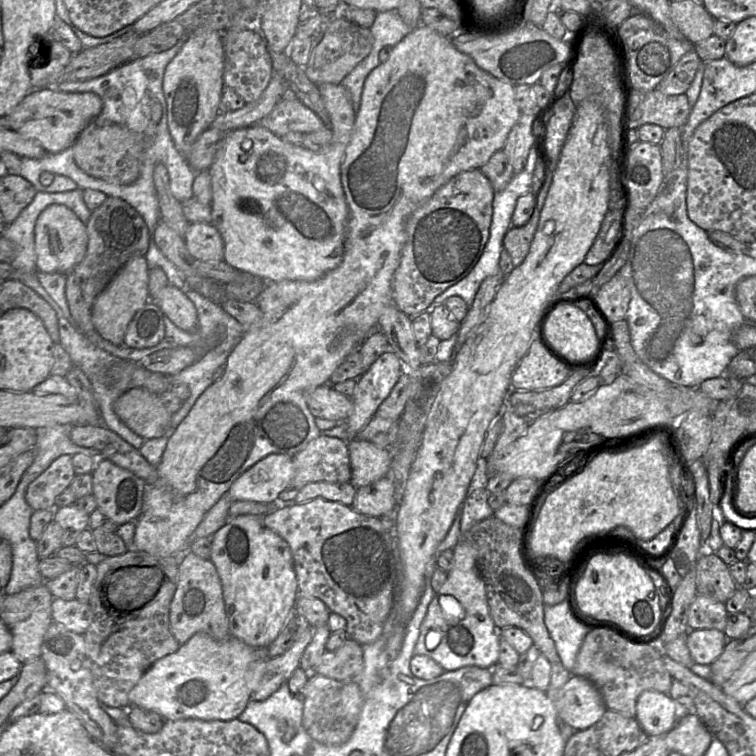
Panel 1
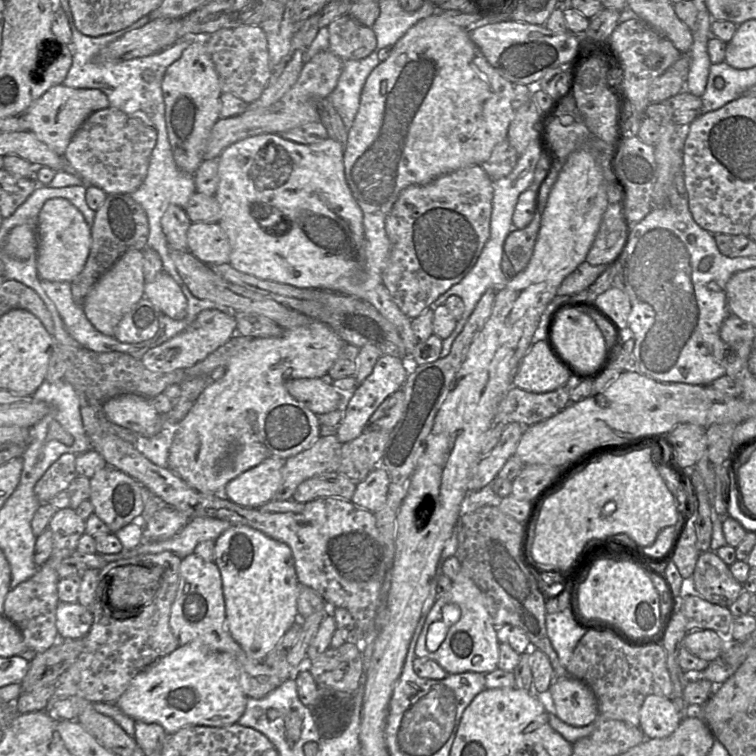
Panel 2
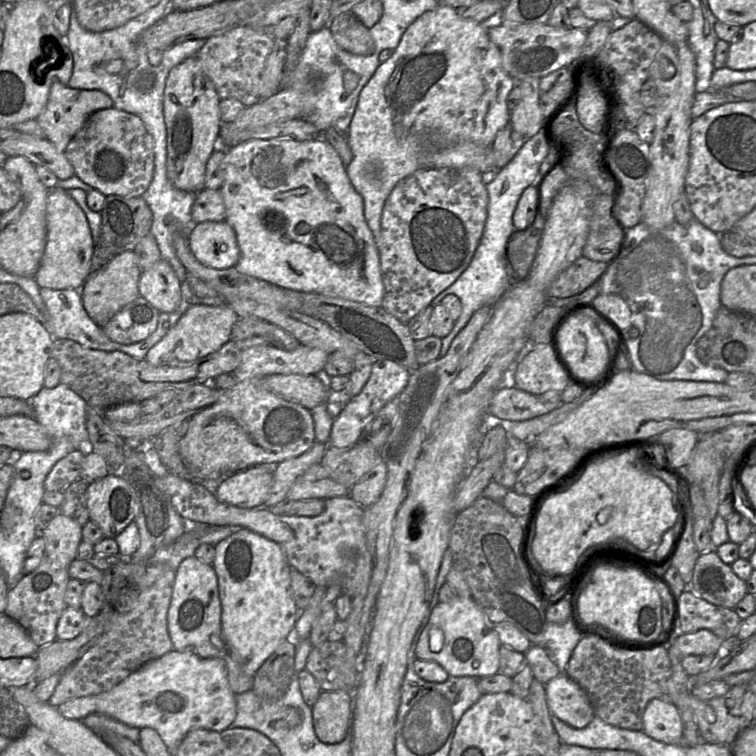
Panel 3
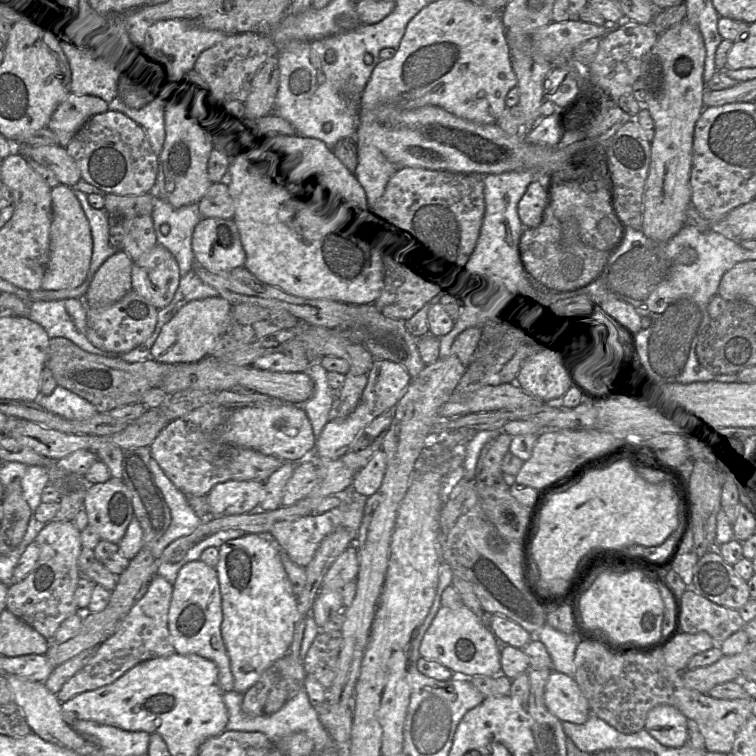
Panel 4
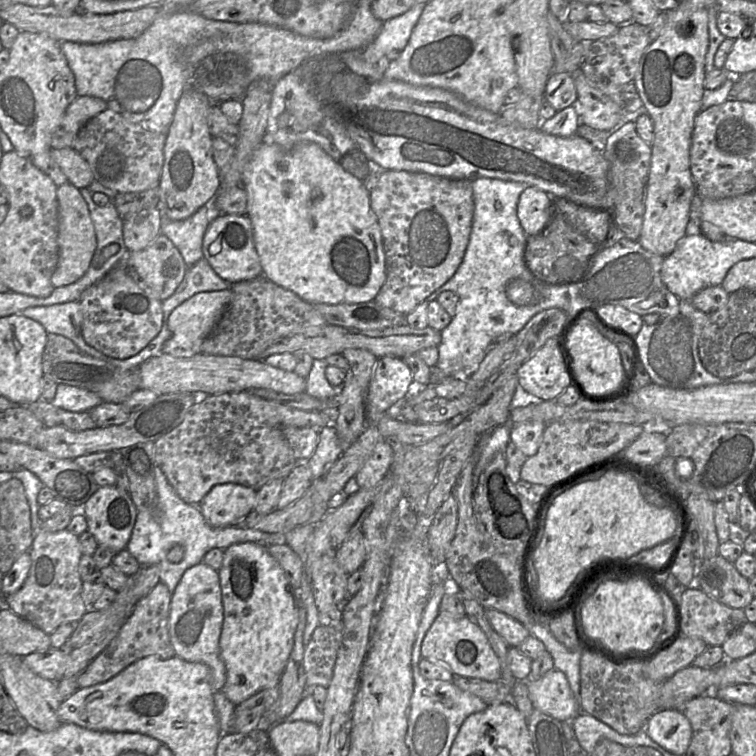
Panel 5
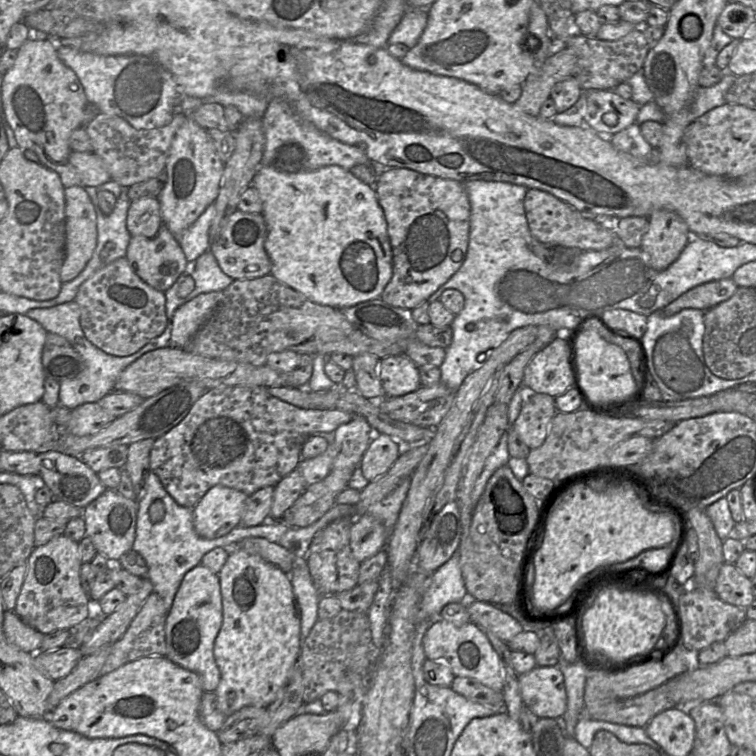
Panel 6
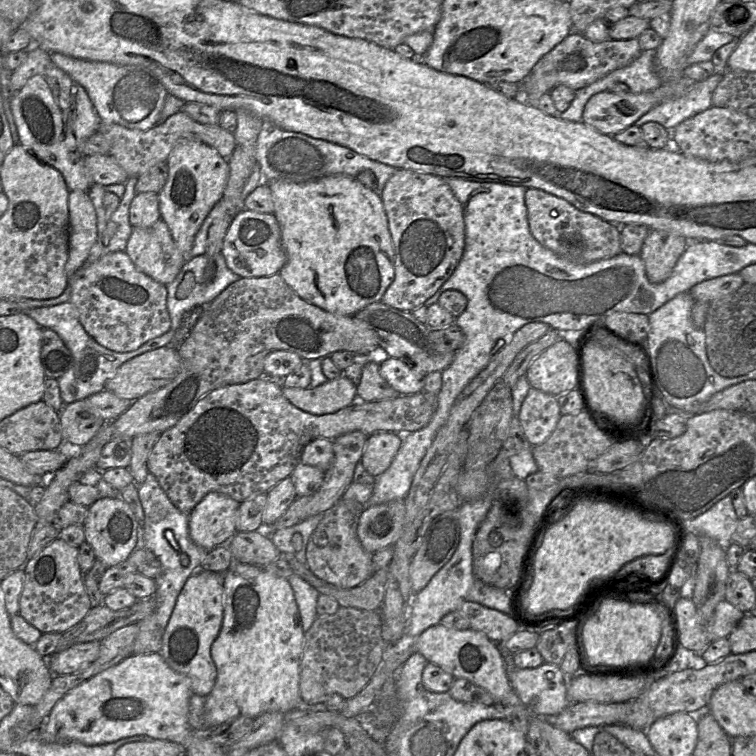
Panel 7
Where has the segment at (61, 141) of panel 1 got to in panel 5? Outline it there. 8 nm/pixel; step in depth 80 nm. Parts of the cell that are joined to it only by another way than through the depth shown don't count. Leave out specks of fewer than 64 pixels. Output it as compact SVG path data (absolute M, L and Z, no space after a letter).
M77 96L67 107L61 129L76 134L91 118L107 109L104 100L93 96Z

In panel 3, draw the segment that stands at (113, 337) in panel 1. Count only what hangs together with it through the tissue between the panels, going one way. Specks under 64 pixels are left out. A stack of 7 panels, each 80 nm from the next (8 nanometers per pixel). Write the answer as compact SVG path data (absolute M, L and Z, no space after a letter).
M124 251L88 276L83 287L79 288L82 304L88 316L99 327L104 327L117 312L139 297L138 283L141 273L136 254L133 251Z

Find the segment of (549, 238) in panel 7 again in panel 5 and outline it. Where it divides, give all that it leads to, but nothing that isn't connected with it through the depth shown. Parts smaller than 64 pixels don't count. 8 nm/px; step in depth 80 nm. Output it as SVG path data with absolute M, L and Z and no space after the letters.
M529 186L519 197L517 217L528 236L541 233L553 216L554 198L537 187Z

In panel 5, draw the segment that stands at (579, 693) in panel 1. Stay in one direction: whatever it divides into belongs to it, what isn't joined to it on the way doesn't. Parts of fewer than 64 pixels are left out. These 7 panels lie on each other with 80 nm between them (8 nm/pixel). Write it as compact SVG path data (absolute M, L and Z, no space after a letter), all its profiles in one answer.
M552 669L536 681L527 681L533 708L560 721L573 720L581 712L563 672Z

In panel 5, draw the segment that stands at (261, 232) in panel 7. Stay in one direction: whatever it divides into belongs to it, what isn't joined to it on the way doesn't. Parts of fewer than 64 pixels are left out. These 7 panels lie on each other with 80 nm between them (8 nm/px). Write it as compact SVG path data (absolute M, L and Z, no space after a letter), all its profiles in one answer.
M219 214L208 225L202 242L202 253L215 273L233 284L262 275L262 267L253 242L253 229L246 215Z

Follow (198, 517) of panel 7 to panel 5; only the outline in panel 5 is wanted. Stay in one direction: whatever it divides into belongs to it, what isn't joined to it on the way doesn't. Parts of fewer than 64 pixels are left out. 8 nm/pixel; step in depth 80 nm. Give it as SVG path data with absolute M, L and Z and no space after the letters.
M235 483L215 485L198 504L212 527L238 526L254 510L257 490Z

